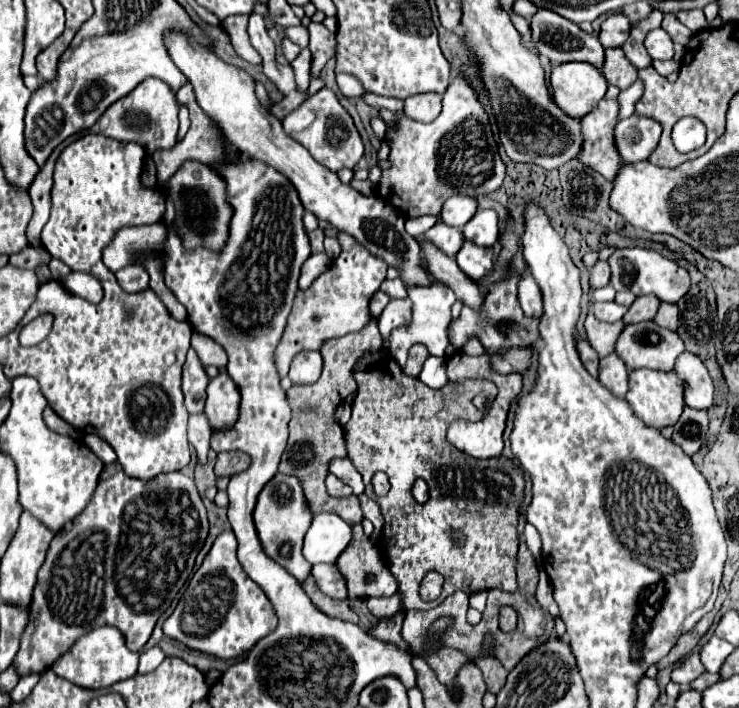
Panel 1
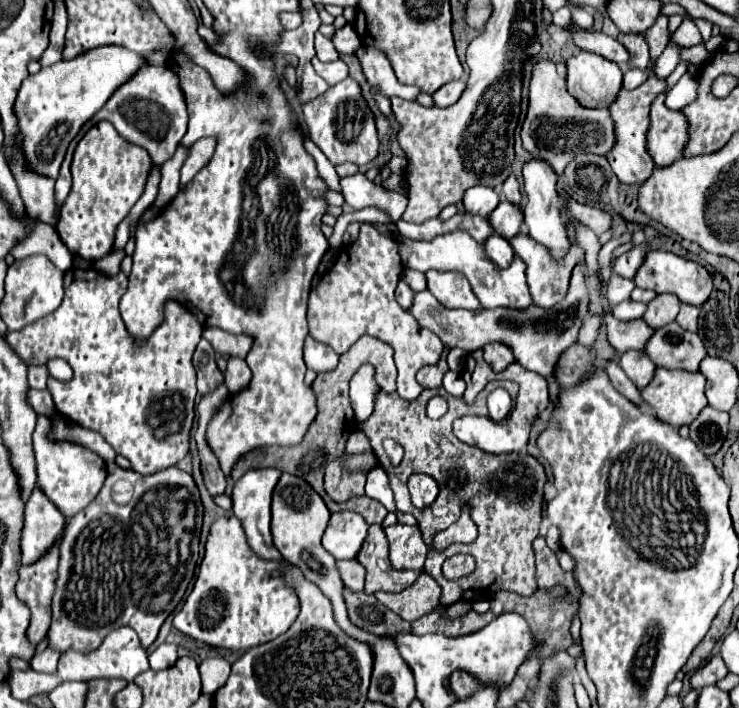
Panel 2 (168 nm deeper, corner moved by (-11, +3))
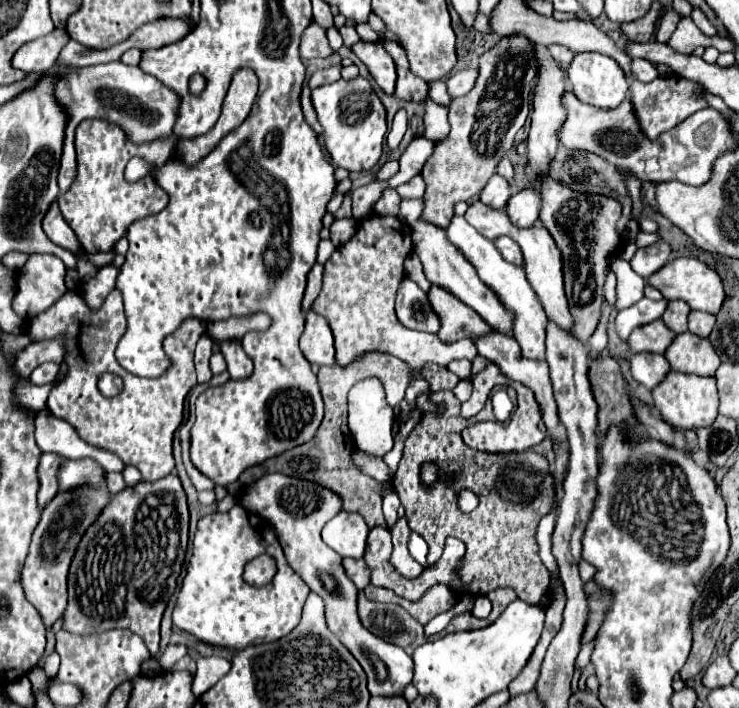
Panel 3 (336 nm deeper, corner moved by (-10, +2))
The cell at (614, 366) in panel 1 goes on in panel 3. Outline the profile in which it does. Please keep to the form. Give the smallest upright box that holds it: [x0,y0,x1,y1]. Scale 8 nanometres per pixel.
[631,352,671,390]

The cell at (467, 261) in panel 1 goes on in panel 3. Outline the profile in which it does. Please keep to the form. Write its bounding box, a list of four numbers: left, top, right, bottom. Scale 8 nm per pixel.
[495,236,523,266]

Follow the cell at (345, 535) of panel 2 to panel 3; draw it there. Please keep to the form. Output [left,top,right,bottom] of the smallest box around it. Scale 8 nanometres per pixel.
[323,512,369,558]

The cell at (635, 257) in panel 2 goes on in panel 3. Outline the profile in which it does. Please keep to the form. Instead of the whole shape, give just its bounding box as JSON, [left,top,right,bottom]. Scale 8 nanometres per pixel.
[631,242,671,278]

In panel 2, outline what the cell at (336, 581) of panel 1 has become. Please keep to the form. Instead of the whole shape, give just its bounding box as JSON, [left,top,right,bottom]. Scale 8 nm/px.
[336,561,364,591]

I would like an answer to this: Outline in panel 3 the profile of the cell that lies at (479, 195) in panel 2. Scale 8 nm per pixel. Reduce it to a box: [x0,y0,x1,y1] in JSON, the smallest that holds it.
[479,174,513,208]

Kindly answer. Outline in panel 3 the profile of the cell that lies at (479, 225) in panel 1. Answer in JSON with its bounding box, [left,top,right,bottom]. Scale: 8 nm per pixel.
[505,188,543,228]

